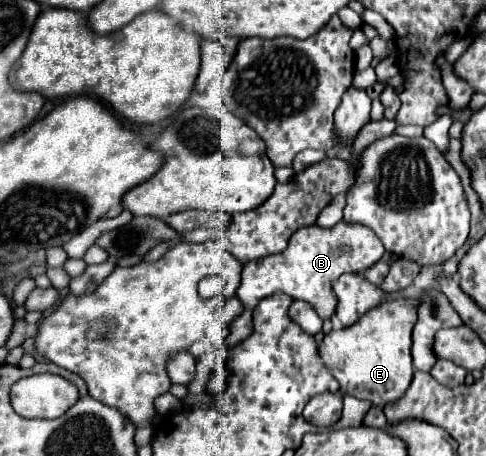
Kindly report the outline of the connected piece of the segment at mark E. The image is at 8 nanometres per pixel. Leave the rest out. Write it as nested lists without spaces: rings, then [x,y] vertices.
[[[419,300],[381,302],[353,326],[325,334],[317,350],[345,394],[369,400],[373,406],[381,408],[403,396],[413,378],[411,330],[415,326],[415,304],[419,304]]]

